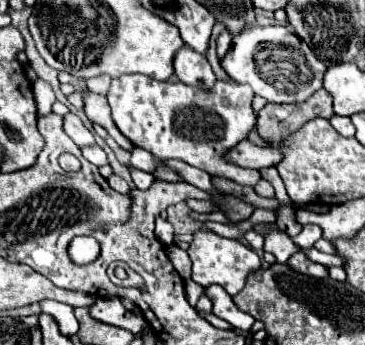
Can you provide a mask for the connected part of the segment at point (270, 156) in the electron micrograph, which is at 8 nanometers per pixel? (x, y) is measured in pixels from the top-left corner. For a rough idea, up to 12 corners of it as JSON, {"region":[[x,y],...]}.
{"region":[[248,141],[228,157],[250,169],[276,167],[282,161],[280,145],[260,147]]}

